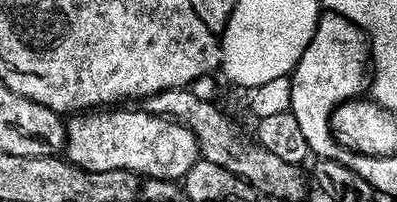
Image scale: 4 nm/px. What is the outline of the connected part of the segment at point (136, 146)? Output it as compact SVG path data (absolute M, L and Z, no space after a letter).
M93 111L88 115L74 116L68 122L64 152L72 165L92 173L126 169L142 179L181 183L191 167L202 160L201 148L195 135L179 122L144 111L113 112L117 111Z

